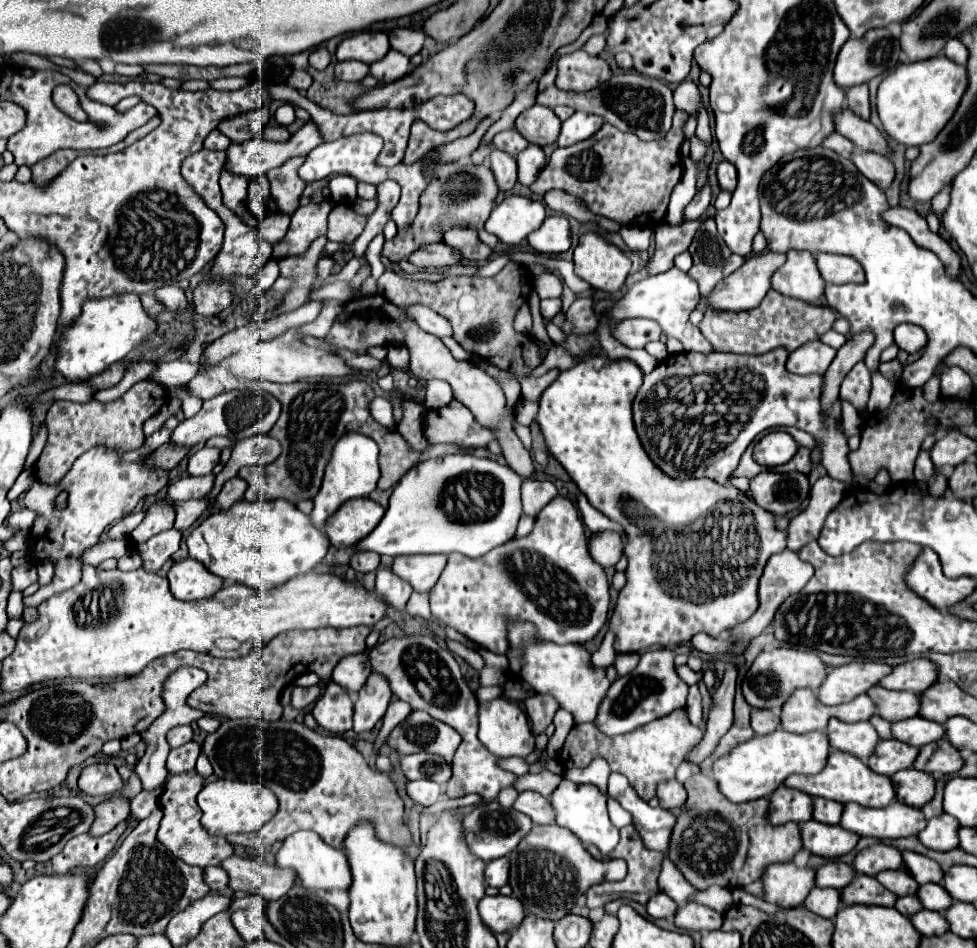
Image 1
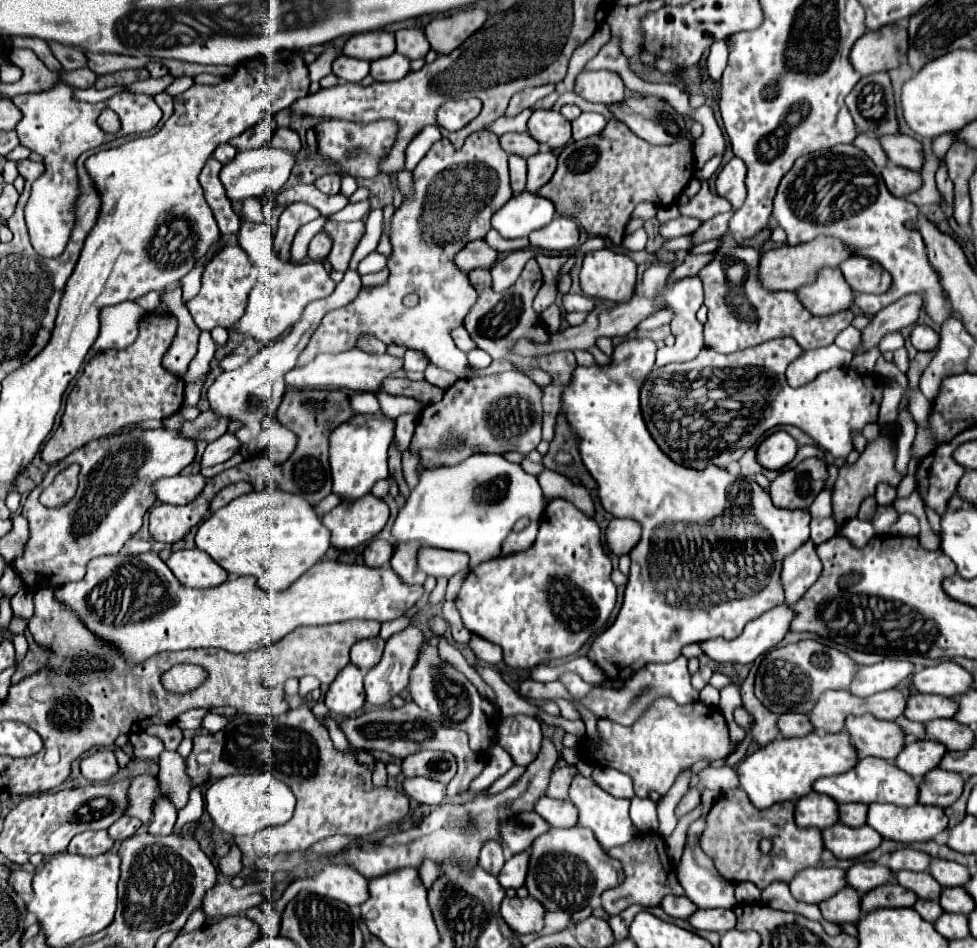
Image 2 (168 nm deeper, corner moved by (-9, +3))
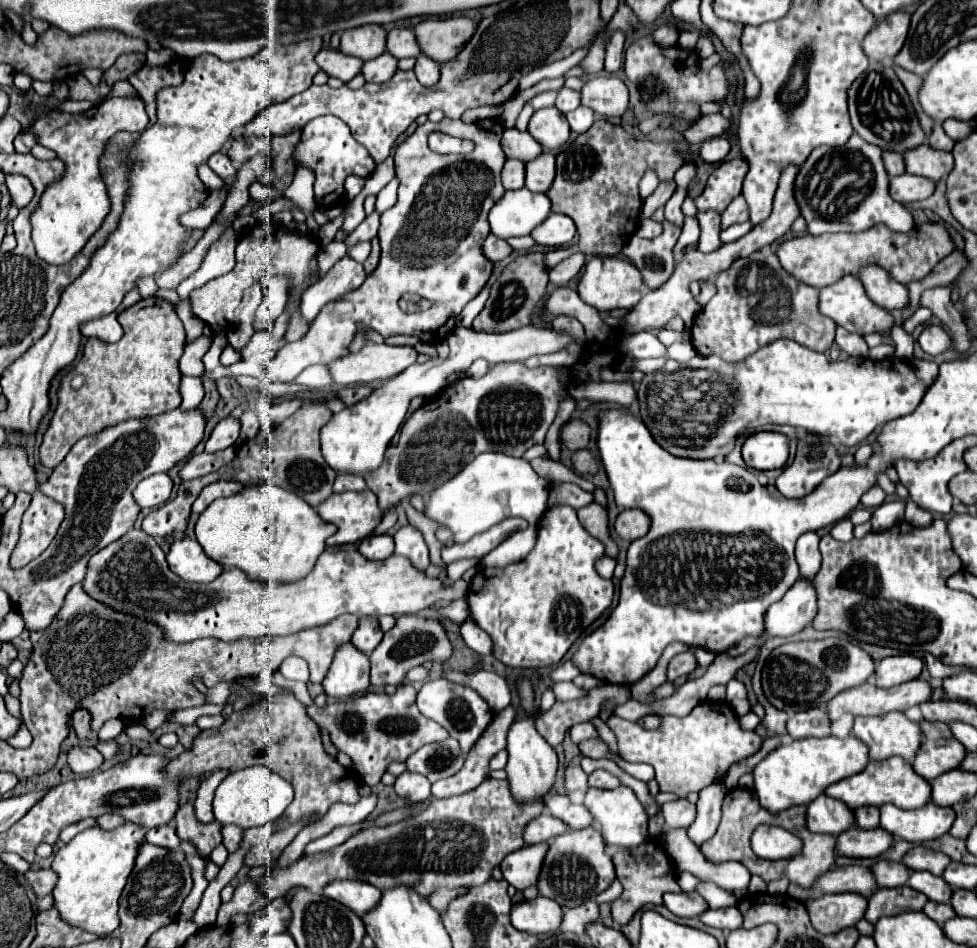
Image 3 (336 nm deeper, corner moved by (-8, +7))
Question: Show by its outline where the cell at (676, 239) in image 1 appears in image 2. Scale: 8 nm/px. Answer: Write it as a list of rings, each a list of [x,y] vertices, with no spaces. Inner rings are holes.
[[[719,213],[711,219],[707,219],[705,223],[701,223],[701,227],[691,233],[691,241],[693,245],[699,245],[699,243],[705,243],[705,241],[711,241],[711,239],[717,239],[721,237],[721,233],[727,233],[727,223],[729,223],[729,217],[733,213]]]

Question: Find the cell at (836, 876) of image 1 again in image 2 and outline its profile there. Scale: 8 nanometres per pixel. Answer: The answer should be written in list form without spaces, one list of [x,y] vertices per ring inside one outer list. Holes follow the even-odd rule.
[[[873,861],[855,863],[845,873],[847,885],[851,885],[853,889],[857,889],[859,895],[867,893],[869,889],[875,889],[877,885],[889,883],[889,879],[891,879],[891,871],[885,865],[873,863]]]

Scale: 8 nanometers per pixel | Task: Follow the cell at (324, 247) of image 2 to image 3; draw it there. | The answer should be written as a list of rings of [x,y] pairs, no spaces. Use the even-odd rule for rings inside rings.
[[[254,225],[246,235],[240,237],[240,241],[236,245],[236,267],[230,273],[216,277],[216,279],[208,281],[206,285],[202,285],[200,289],[192,291],[192,295],[190,295],[192,313],[206,325],[218,325],[222,331],[226,331],[234,323],[234,315],[242,307],[246,289],[250,289],[256,281],[266,281],[268,277],[274,277],[274,275],[286,275],[286,277],[290,277],[290,285],[288,285],[290,321],[288,321],[284,339],[286,339],[286,343],[298,341],[306,335],[308,325],[304,325],[306,321],[300,317],[300,297],[292,297],[292,291],[296,287],[300,287],[310,275],[318,277],[318,263],[316,263],[318,251],[320,251],[320,245],[314,237],[294,235],[288,231],[278,233],[274,239],[260,241],[260,229],[256,229],[256,225]]]

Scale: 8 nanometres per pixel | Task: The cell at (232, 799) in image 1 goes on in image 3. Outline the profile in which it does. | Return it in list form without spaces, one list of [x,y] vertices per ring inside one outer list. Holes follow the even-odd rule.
[[[246,767],[230,773],[216,789],[214,817],[222,825],[238,825],[242,829],[250,829],[268,821],[276,821],[292,803],[292,799],[294,789],[286,779],[282,779],[266,767]]]

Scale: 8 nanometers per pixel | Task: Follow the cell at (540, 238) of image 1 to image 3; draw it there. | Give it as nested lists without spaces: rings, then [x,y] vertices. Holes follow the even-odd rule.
[[[550,213],[550,217],[532,231],[532,239],[544,247],[568,245],[576,235],[574,221],[568,215]]]

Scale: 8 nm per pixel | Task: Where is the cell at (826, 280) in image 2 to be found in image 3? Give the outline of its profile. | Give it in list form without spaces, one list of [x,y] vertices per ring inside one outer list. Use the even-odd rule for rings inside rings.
[[[852,275],[820,289],[820,311],[824,315],[828,315],[830,319],[834,319],[840,327],[844,327],[852,333],[860,333],[860,335],[890,331],[894,327],[894,317],[886,309],[874,305],[866,295],[864,285],[858,281],[858,277],[852,277]]]

